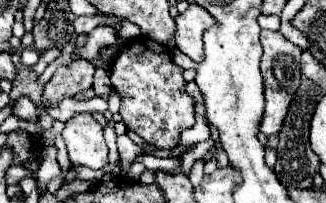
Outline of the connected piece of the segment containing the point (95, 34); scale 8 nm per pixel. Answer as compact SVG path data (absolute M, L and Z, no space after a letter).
M98 26L98 28L90 30L86 36L88 36L88 38L86 38L86 44L84 44L84 46L74 46L74 56L92 62L92 64L96 64L98 68L108 70L106 64L98 62L96 54L102 50L102 46L112 46L112 44L116 42L118 34L116 34L110 26Z

